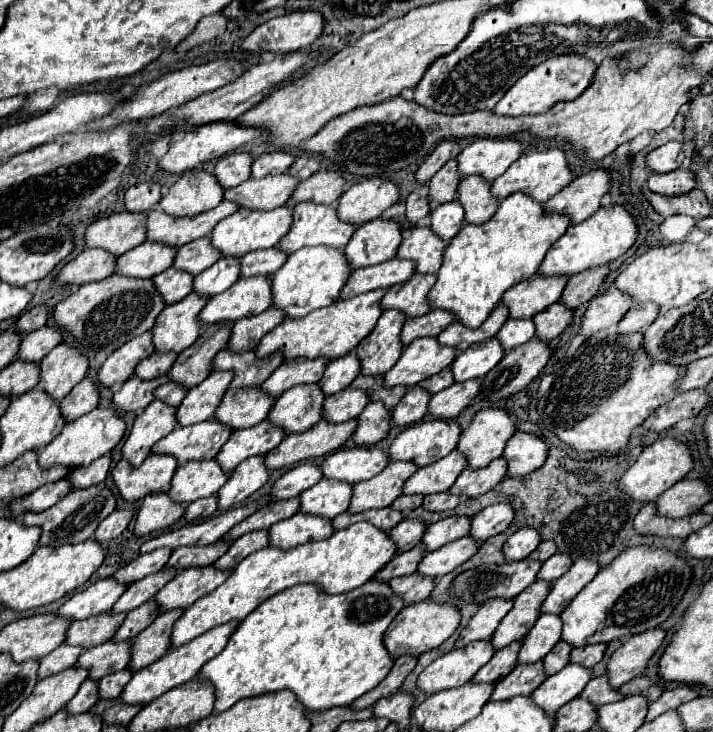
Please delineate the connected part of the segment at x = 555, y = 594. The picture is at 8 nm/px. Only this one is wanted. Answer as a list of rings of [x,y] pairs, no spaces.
[[[575,560],[573,566],[553,582],[549,596],[541,604],[541,614],[561,614],[563,608],[577,596],[577,592],[589,584],[599,572],[599,564],[593,560]]]

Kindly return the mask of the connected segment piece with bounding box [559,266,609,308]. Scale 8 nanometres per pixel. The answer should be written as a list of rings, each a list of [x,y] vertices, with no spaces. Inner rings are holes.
[[[597,266],[597,268],[589,268],[581,274],[573,274],[567,280],[567,286],[561,294],[561,304],[565,304],[567,308],[577,308],[579,304],[589,302],[597,292],[601,282],[607,278],[609,270],[605,266]]]

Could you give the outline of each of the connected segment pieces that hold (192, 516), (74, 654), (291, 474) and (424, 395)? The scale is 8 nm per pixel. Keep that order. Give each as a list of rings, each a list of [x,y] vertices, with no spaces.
[[[209,496],[209,498],[201,498],[195,500],[193,504],[187,506],[183,520],[185,522],[195,522],[195,520],[203,520],[203,518],[211,518],[217,512],[217,496]]]
[[[61,644],[51,654],[47,654],[45,658],[41,658],[39,672],[37,672],[39,678],[37,680],[43,680],[45,676],[53,676],[57,672],[63,672],[65,668],[71,668],[77,662],[77,658],[79,658],[81,652],[83,652],[83,648]]]
[[[299,464],[293,470],[285,472],[281,478],[275,480],[271,486],[269,498],[271,500],[287,500],[287,498],[297,498],[299,492],[305,488],[311,488],[321,480],[321,470],[315,464]]]
[[[419,386],[409,388],[405,396],[399,400],[399,404],[391,410],[391,424],[403,428],[403,426],[419,422],[427,414],[429,398],[431,394]]]

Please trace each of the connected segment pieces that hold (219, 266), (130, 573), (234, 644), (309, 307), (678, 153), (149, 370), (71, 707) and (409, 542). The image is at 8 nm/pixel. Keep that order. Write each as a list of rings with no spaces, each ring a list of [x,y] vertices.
[[[219,258],[213,266],[193,278],[193,292],[199,296],[215,296],[233,286],[239,278],[239,258]]]
[[[159,548],[159,550],[153,550],[149,554],[137,556],[131,564],[117,570],[113,574],[113,580],[121,582],[121,584],[133,584],[133,582],[137,582],[137,580],[141,580],[141,578],[145,578],[149,574],[155,574],[167,564],[169,554],[171,554],[169,548]]]
[[[375,580],[337,596],[321,594],[313,584],[289,588],[281,592],[281,596],[273,596],[273,600],[265,600],[257,612],[251,612],[243,622],[239,622],[225,650],[211,658],[199,670],[197,678],[209,680],[215,686],[215,712],[225,712],[237,700],[279,690],[291,690],[307,710],[315,712],[351,704],[389,674],[393,658],[383,646],[383,632],[403,606],[405,604],[391,592],[389,584]]]
[[[327,246],[297,250],[273,274],[273,284],[271,284],[273,304],[271,306],[281,310],[285,314],[285,318],[303,318],[317,308],[331,306],[351,274],[349,264],[345,264],[345,262],[347,260],[343,256],[343,250],[335,250],[335,248],[327,248]]]
[[[667,142],[647,152],[645,162],[647,162],[647,168],[653,172],[671,172],[671,170],[677,170],[685,158],[687,156],[685,156],[683,142]]]
[[[171,352],[169,354],[153,354],[135,368],[135,376],[143,378],[143,380],[153,380],[157,376],[163,376],[171,368],[175,358],[177,358],[177,354],[171,354]]]
[[[85,680],[79,688],[79,692],[67,702],[67,706],[63,708],[69,714],[83,714],[87,712],[93,704],[97,702],[97,682],[93,680]]]
[[[401,520],[401,524],[397,524],[397,528],[391,528],[387,536],[397,546],[397,554],[401,554],[419,544],[423,530],[425,530],[425,524],[419,520]]]

